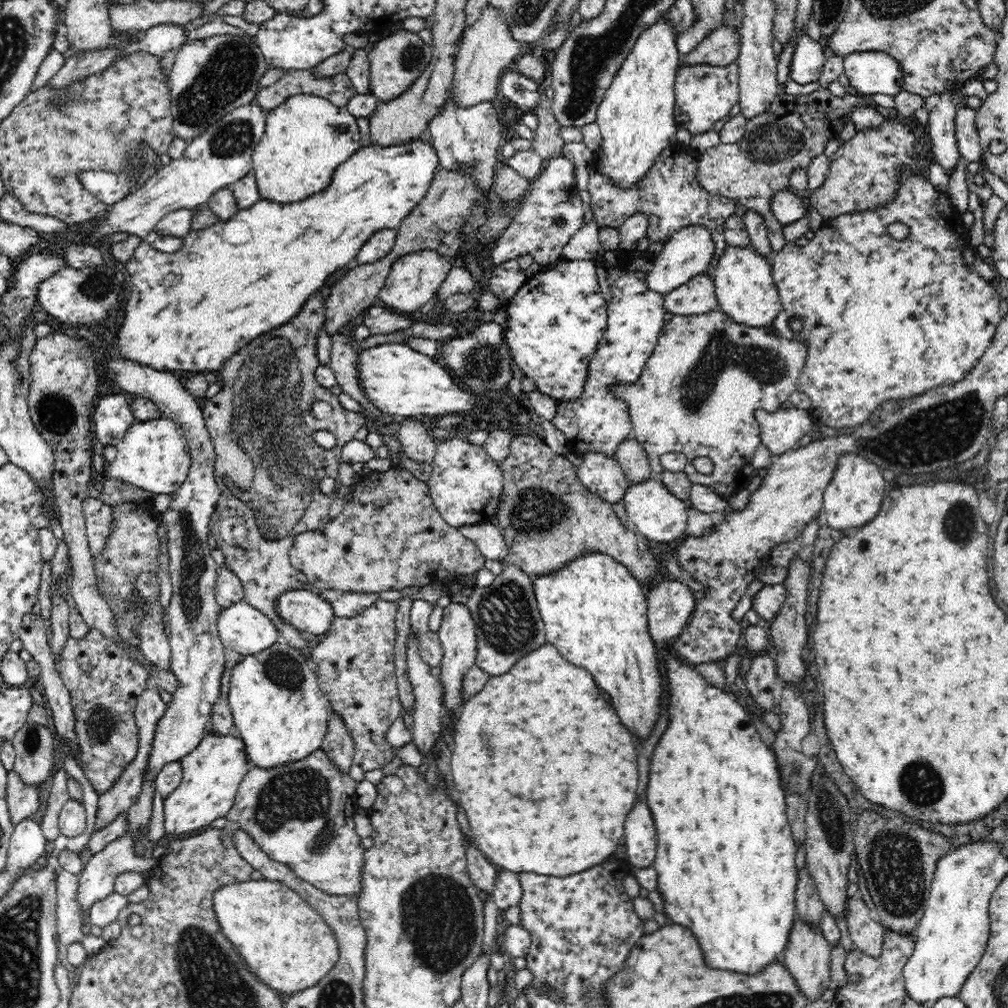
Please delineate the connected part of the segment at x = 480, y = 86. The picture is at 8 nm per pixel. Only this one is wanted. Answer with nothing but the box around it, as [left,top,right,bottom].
[451,3,522,107]

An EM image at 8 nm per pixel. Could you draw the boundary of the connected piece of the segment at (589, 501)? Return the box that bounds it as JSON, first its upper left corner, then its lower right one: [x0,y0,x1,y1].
[497,430,663,589]

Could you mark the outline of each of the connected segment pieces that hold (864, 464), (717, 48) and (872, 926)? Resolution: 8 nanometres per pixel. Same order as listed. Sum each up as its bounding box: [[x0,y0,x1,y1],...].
[[822,453,886,532],[679,27,739,68],[843,896,886,957]]

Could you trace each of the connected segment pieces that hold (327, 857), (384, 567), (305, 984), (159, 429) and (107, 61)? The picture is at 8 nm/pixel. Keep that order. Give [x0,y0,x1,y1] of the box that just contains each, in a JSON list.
[[226,749,365,900],[290,466,485,592],[214,878,340,993],[100,416,191,494],[47,48,124,90]]

